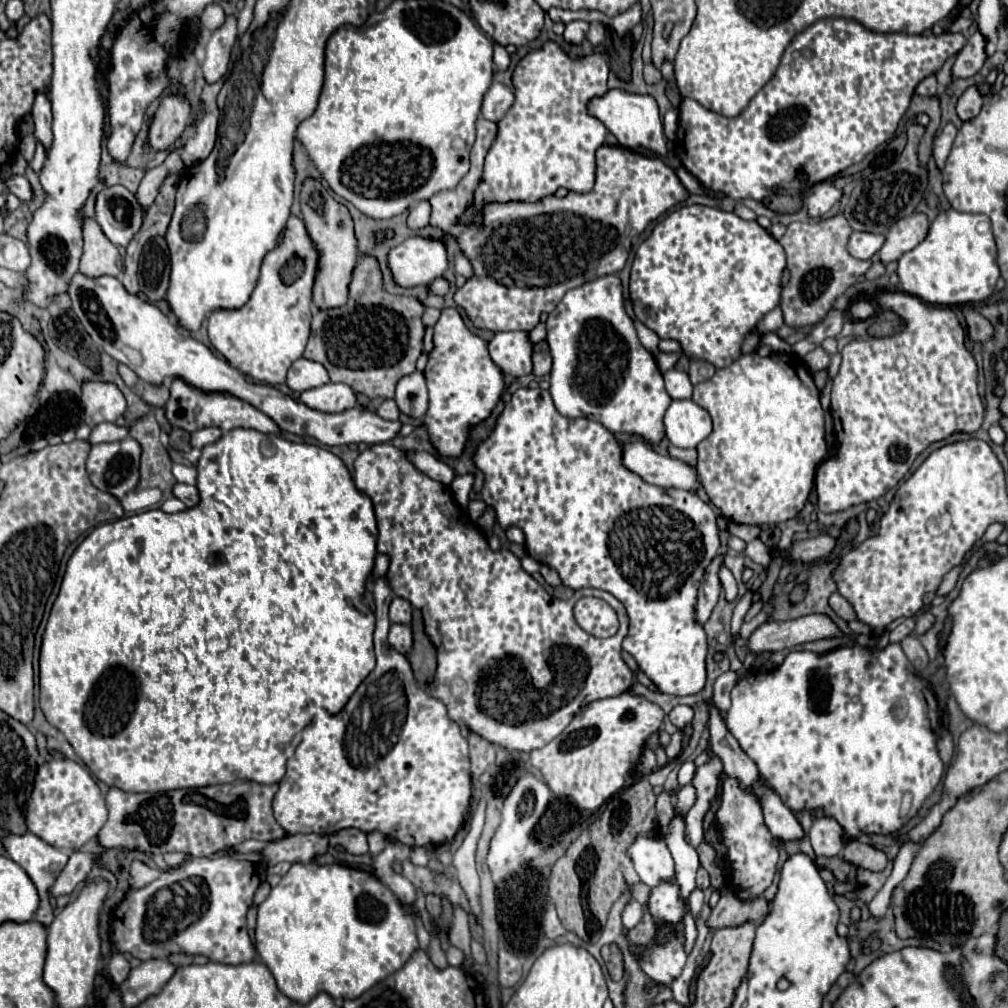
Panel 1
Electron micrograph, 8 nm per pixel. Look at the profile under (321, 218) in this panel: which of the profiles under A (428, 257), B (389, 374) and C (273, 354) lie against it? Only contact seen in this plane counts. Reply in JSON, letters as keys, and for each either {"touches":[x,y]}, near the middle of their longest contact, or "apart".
{"A":"apart","B":{"touches":[347,289]},"C":{"touches":[316,257]}}

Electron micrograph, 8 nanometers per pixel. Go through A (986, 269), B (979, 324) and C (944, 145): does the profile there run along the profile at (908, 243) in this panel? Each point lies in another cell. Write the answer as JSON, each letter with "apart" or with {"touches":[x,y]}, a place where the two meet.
{"A":{"touches":[917,244]},"B":"apart","C":"apart"}

